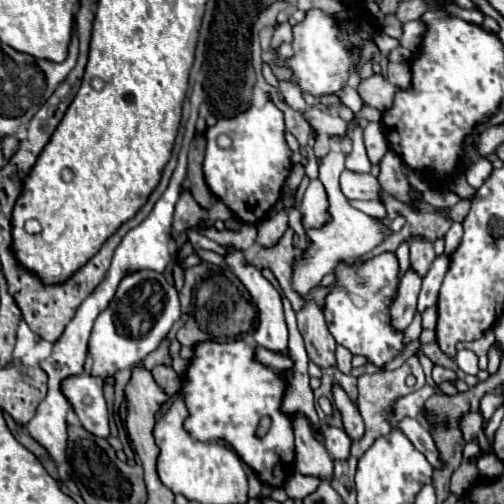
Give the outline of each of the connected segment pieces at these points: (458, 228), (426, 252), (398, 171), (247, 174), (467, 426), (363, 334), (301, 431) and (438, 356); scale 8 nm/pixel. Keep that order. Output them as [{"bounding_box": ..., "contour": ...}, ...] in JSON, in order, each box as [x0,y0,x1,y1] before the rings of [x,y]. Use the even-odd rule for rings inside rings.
[{"bounding_box":[444,222,462,256],"contour":[[[458,222],[452,224],[452,228],[448,230],[444,242],[446,242],[446,256],[450,256],[462,242],[462,224],[458,224]]]},{"bounding_box":[410,240,436,278],"contour":[[[412,240],[410,242],[410,266],[420,278],[426,276],[434,258],[436,258],[436,254],[434,254],[432,244],[428,244],[424,240]]]},{"bounding_box":[378,150,422,212],"contour":[[[388,150],[384,160],[380,162],[378,182],[386,194],[394,196],[398,202],[402,202],[418,212],[416,202],[422,200],[422,194],[408,182],[408,176],[402,172],[402,162],[392,150]]]},{"bounding_box":[204,96,292,224],"contour":[[[272,96],[266,98],[262,108],[250,106],[248,110],[232,116],[220,118],[214,126],[206,128],[208,146],[204,152],[204,178],[210,192],[222,200],[232,214],[244,224],[258,224],[266,218],[266,214],[276,206],[282,196],[282,188],[292,170],[292,150],[288,148],[284,134],[284,112],[276,108]],[[226,134],[232,140],[230,148],[218,146],[218,136]]]},{"bounding_box":[460,412,490,452],"contour":[[[470,412],[470,414],[466,414],[466,416],[462,418],[460,428],[462,428],[462,432],[464,432],[466,442],[470,442],[474,436],[478,436],[480,448],[482,448],[484,452],[490,452],[490,446],[488,446],[488,442],[486,442],[484,430],[482,430],[482,420],[484,420],[484,418],[482,418],[480,412]]]},{"bounding_box":[324,254,402,366],"contour":[[[380,254],[360,268],[340,262],[336,272],[336,288],[328,294],[324,316],[334,340],[348,348],[352,354],[366,356],[372,364],[384,366],[394,360],[402,350],[402,332],[392,330],[388,322],[390,304],[398,288],[398,260],[394,254]]]},{"bounding_box":[296,414,334,480],"contour":[[[296,414],[296,470],[304,476],[316,476],[320,480],[332,480],[334,460],[322,442],[316,442],[310,430],[310,422],[304,414]]]},{"bounding_box":[416,342,458,371],"contour":[[[430,342],[430,344],[420,344],[420,348],[416,350],[416,354],[424,354],[424,356],[428,356],[434,364],[438,364],[438,366],[444,366],[444,368],[448,368],[450,370],[456,371],[458,366],[456,362],[452,360],[452,358],[448,358],[438,346],[436,346],[436,342]]]}]

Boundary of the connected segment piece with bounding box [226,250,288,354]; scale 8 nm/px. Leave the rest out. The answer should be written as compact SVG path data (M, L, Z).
M228 250L226 252L226 264L232 268L232 272L238 276L238 280L244 284L244 288L250 294L250 302L256 306L258 316L256 316L256 326L254 326L254 340L256 344L268 348L268 350L276 350L282 354L288 354L288 330L286 330L286 322L284 322L284 308L282 308L282 296L280 292L262 276L260 270L256 270L254 266L246 266L244 264L244 252L240 250Z

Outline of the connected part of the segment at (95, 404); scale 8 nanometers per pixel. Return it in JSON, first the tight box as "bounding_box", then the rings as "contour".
{"bounding_box":[62,374,110,438],"contour":[[[80,374],[66,378],[62,382],[62,392],[74,406],[74,412],[80,418],[82,426],[94,436],[108,438],[110,436],[108,408],[102,394],[102,386],[104,386],[102,378]]]}

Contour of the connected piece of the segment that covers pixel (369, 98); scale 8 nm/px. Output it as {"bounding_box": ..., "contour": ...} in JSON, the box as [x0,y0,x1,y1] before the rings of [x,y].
{"bounding_box":[358,74,396,112],"contour":[[[372,74],[370,78],[372,78],[370,84],[366,78],[360,82],[358,94],[364,104],[370,104],[370,106],[378,108],[380,112],[384,112],[388,106],[392,106],[396,86],[392,82],[388,82],[384,74]]]}

